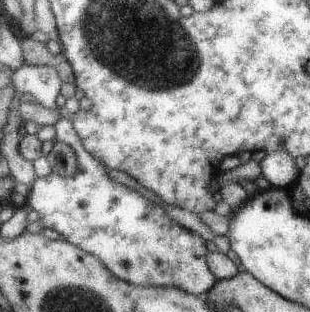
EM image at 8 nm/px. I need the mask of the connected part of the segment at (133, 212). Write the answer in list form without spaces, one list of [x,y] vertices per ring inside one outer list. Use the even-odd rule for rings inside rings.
[[[60,117],[52,127],[55,131],[55,141],[67,143],[73,149],[77,159],[77,170],[65,178],[48,174],[36,177],[33,181],[25,198],[25,205],[38,213],[37,220],[40,221],[40,225],[43,228],[54,229],[60,234],[61,239],[97,257],[114,277],[126,283],[173,287],[195,296],[207,292],[216,281],[205,260],[210,244],[193,231],[188,231],[171,220],[160,204],[113,180],[105,170],[105,165],[84,149],[71,120]]]

